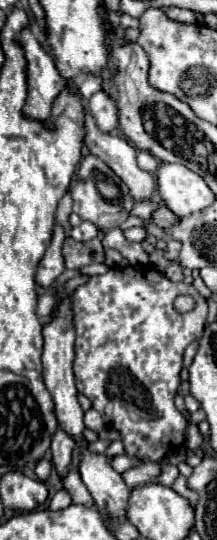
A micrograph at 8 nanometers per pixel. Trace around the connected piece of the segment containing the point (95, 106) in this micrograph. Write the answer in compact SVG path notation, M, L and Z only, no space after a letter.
M104 90L92 94L92 98L88 100L88 112L92 114L92 118L96 120L96 126L102 132L110 132L110 130L114 130L118 126L116 100Z

